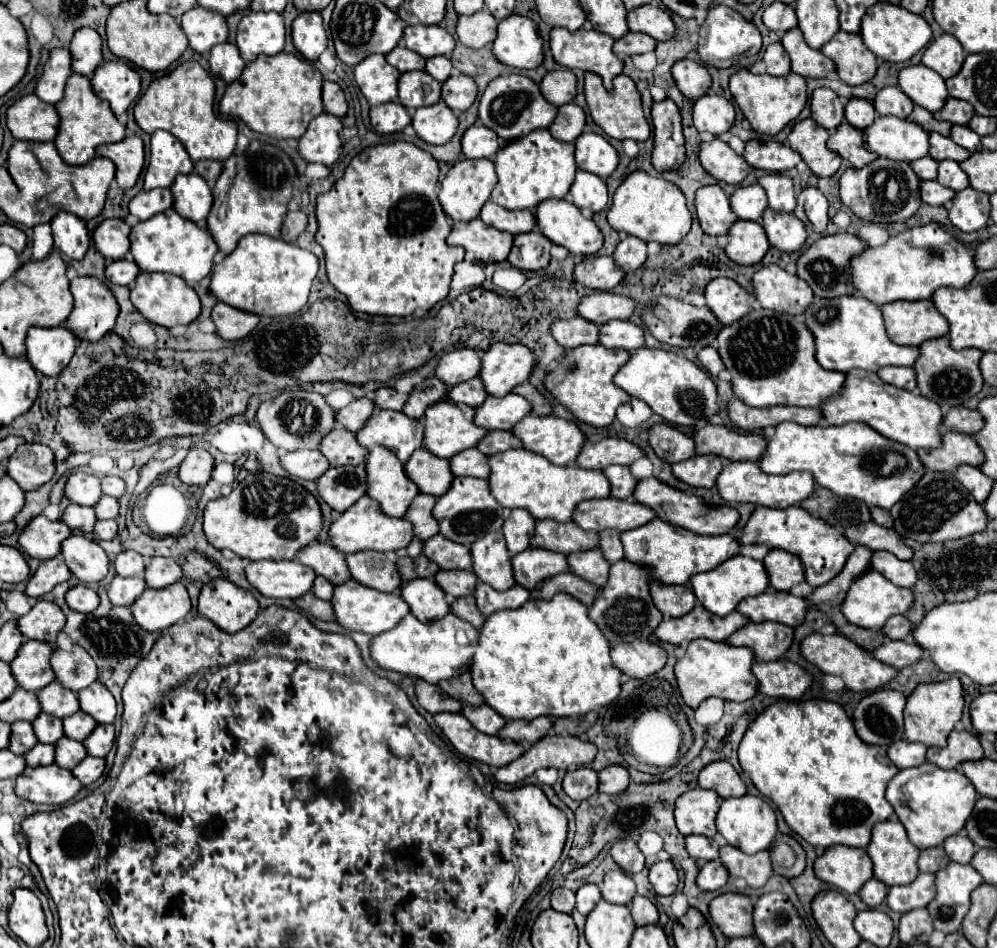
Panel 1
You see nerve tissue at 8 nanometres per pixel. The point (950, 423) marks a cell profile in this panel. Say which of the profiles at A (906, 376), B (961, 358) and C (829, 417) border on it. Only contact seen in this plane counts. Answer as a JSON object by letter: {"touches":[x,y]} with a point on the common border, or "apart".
{"A":"apart","B":{"touches":[953,406]},"C":{"touches":[941,423]}}

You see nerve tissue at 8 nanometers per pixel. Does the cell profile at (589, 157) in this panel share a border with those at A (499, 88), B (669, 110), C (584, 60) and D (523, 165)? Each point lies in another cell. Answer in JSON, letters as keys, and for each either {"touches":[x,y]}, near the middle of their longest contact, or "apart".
{"A":"apart","B":"apart","C":"apart","D":{"touches":[574,157]}}

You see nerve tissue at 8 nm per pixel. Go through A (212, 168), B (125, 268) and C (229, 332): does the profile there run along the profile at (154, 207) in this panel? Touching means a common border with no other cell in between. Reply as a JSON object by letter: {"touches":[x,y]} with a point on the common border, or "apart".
{"A":"apart","B":"apart","C":"apart"}

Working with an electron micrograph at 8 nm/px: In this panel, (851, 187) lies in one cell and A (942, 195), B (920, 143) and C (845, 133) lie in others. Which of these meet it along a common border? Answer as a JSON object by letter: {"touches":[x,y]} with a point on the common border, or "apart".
{"A":{"touches":[920,193]},"B":{"touches":[894,160]},"C":{"touches":[865,165]}}

